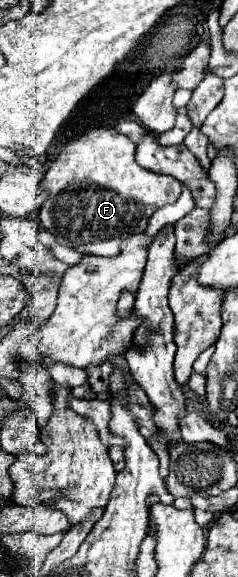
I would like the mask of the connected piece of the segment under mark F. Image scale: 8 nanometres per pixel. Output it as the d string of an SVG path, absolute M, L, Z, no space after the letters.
M113 128L89 130L81 138L67 144L47 170L41 186L49 192L49 200L39 212L41 226L49 230L59 244L75 248L81 254L97 256L115 256L125 236L145 230L153 212L165 204L173 204L183 190L181 182L173 180L173 176L145 172L145 168L135 162L135 144L125 134Z

